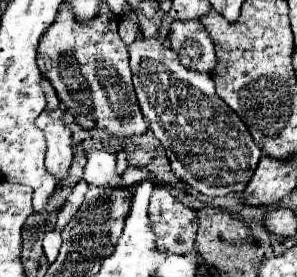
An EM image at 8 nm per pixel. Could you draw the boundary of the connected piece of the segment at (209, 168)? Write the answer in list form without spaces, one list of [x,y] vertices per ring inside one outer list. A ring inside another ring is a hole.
[[[141,37],[133,41],[129,45],[129,57],[131,57],[133,85],[139,99],[139,107],[149,127],[153,129],[155,137],[165,147],[173,173],[181,181],[185,181],[191,189],[209,197],[225,197],[231,191],[243,191],[253,171],[257,169],[257,163],[261,159],[261,149],[255,145],[247,125],[243,125],[239,115],[223,99],[215,95],[215,81],[211,79],[211,75],[193,73],[193,69],[181,65],[179,55],[159,39]]]

